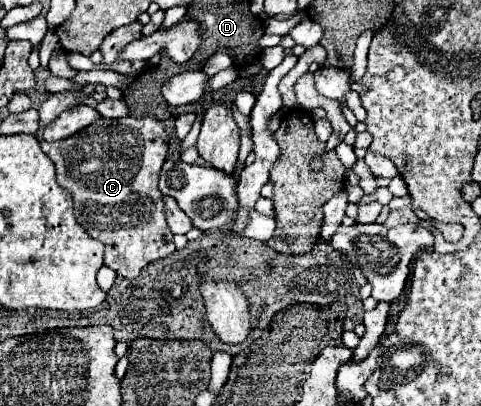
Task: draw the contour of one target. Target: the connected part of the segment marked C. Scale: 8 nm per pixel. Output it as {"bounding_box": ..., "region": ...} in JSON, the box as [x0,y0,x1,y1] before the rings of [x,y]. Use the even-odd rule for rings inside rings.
{"bounding_box":[41,115,175,279],"region":[[[145,115],[123,119],[99,117],[95,123],[67,139],[41,143],[43,151],[55,163],[57,183],[73,195],[75,217],[79,225],[89,233],[89,237],[105,245],[105,265],[127,279],[135,279],[145,265],[163,259],[175,251],[173,233],[165,223],[163,195],[157,189],[159,171],[167,157],[167,141],[169,137],[165,125],[155,115]]]}

